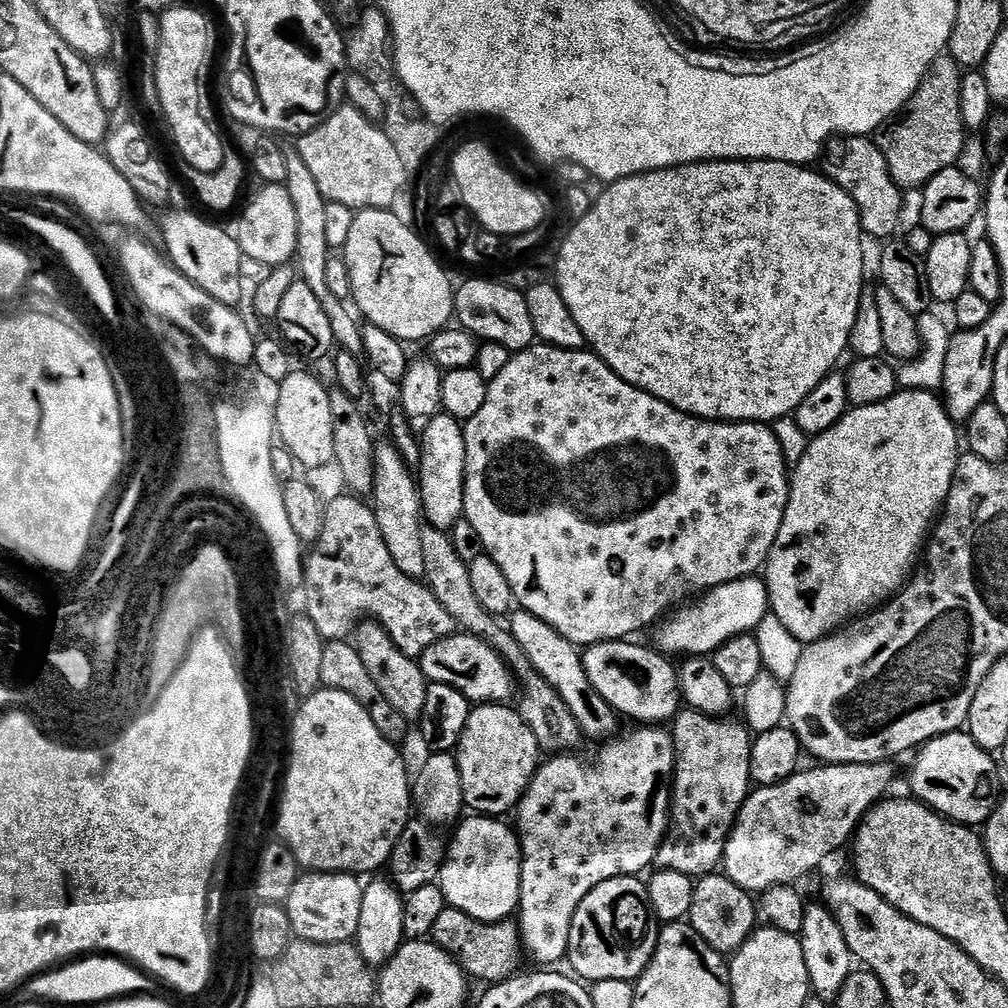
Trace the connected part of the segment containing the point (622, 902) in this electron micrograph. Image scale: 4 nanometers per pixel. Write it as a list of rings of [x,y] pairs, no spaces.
[[[639,875],[615,876],[594,886],[592,896],[597,900],[597,904],[593,906],[592,912],[588,906],[582,906],[576,912],[568,943],[567,959],[572,960],[571,971],[577,977],[588,982],[635,982],[648,969],[660,941],[662,921],[656,915],[649,885],[640,879]]]

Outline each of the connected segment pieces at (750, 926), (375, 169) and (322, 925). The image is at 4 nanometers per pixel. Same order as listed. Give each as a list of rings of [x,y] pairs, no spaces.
[[[723,874],[699,877],[695,881],[690,923],[711,948],[721,954],[734,954],[757,931],[758,908],[753,897]]]
[[[341,106],[329,120],[295,141],[302,160],[318,184],[327,203],[342,203],[355,210],[365,208],[391,209],[398,192],[409,183],[410,175],[402,164],[401,156],[390,142],[385,129],[377,121],[368,120],[353,106]]]
[[[313,872],[301,875],[290,890],[286,907],[293,933],[301,940],[323,944],[346,944],[356,939],[362,915],[364,887],[347,872]]]

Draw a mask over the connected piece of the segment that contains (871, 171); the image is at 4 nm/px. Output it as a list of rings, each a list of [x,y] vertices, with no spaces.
[[[834,136],[824,146],[822,153],[823,175],[834,181],[860,211],[860,227],[869,237],[892,238],[900,228],[900,215],[904,198],[902,189],[894,182],[886,166],[886,158],[875,139],[867,136]]]

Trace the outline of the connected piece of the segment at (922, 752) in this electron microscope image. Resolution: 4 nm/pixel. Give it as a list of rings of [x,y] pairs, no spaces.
[[[964,730],[935,736],[919,749],[918,755],[920,757],[912,768],[911,795],[957,824],[987,825],[1002,799],[997,761],[992,761],[993,757],[981,749]]]

